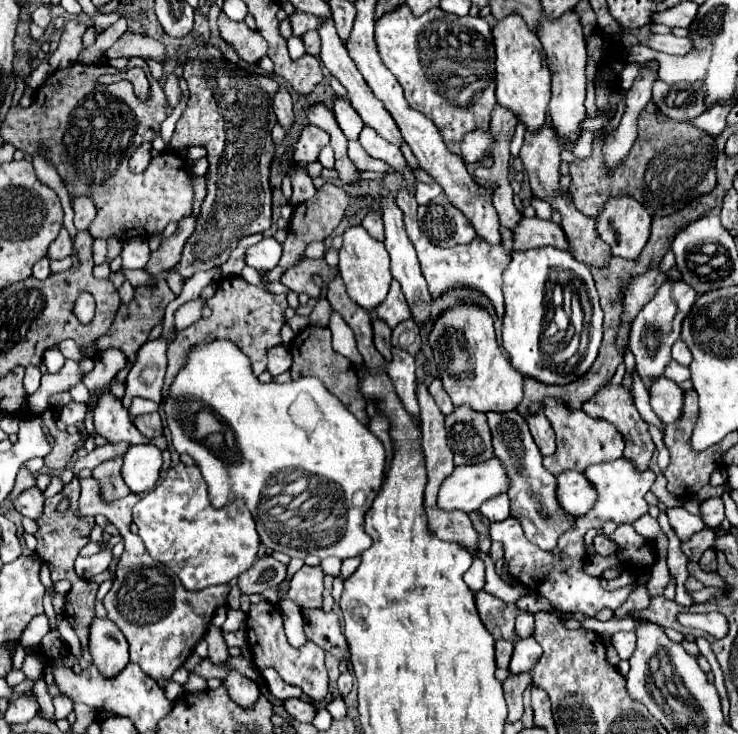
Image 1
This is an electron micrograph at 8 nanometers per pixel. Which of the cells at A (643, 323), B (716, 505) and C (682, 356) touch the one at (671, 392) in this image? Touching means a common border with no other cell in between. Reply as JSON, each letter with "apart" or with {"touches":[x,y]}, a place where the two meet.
{"A":{"touches":[654,380]},"B":"apart","C":"apart"}

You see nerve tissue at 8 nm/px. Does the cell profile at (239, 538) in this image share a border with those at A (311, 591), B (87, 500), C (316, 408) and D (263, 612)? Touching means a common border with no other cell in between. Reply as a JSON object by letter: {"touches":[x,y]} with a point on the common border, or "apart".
{"A":"apart","B":{"touches":[174,571]},"C":{"touches":[229,501]},"D":"apart"}

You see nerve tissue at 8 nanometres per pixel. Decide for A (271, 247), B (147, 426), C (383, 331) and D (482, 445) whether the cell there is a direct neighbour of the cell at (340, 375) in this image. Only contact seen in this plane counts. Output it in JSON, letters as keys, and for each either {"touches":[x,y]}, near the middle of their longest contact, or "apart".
{"A":"apart","B":"apart","C":"apart","D":"apart"}

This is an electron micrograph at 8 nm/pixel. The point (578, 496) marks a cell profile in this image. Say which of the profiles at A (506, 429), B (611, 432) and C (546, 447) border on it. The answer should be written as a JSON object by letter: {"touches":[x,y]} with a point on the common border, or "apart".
{"A":{"touches":[558,500]},"B":{"touches":[569,470]},"C":"apart"}

